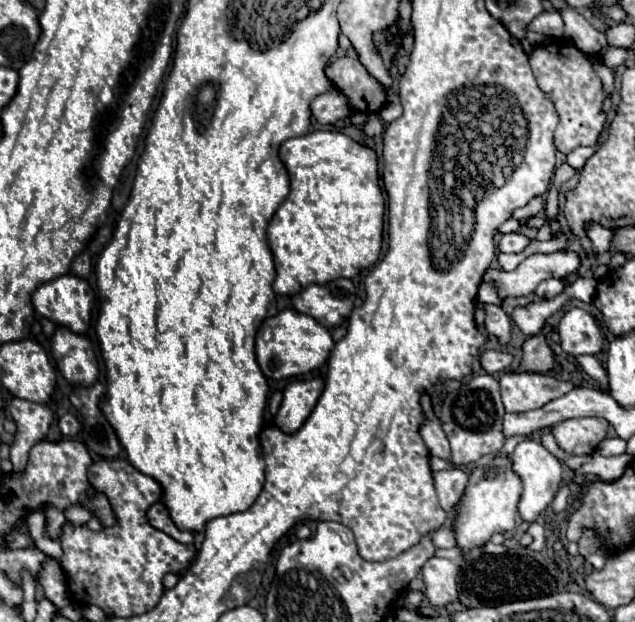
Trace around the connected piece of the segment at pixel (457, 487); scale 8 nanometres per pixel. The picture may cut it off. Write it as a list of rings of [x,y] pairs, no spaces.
[[[447,467],[443,471],[435,471],[433,479],[435,479],[435,491],[437,491],[441,507],[447,513],[451,513],[453,507],[457,505],[457,501],[465,493],[467,473],[463,469],[459,469],[459,467]]]

